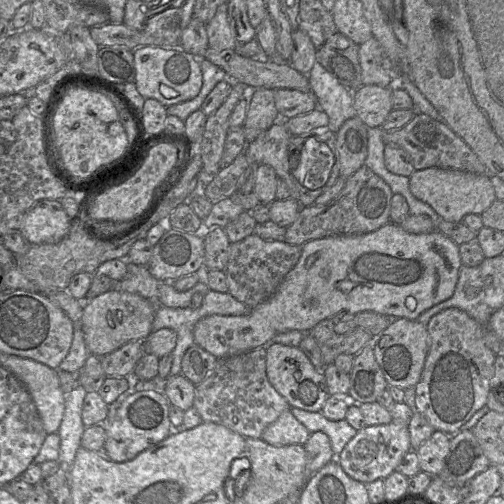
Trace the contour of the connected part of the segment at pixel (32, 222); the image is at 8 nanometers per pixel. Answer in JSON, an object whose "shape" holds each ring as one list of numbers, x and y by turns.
{"shape":[[41,200,25,213,20,232,31,245,55,244,67,235,70,225,58,200]]}

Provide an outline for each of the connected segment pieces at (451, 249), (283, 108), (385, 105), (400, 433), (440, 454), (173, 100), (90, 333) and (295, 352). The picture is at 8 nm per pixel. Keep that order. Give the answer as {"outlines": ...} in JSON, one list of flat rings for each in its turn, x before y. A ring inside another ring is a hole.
{"outlines":[[[388,222,369,233,310,240,301,246,297,263,269,299,251,308,245,315,211,315,199,320,193,331,195,345,217,359,223,359,262,347,278,333,294,330,309,332,322,320,339,313,371,311,416,320,424,311,453,295,461,265,459,245,437,229,429,233,412,234]],[[286,88,274,89,274,102,280,119,305,114,318,107,311,91,302,92]],[[362,85,353,91,353,104,356,115,368,127,381,127,388,114,393,110,391,87]],[[391,421,389,424,365,426,345,445,336,456,345,473,352,479,367,484,375,480,384,480,393,473,403,456,410,451,408,423]],[[434,431,429,439,417,449,421,471,431,477,437,477,444,466,444,460,449,452,450,436]],[[142,46,133,51,133,62,137,91,143,98,155,99,164,107,191,100,202,87,200,59,184,50]],[[110,289,83,307,81,329,89,355,104,356,127,342,143,341,152,331,153,304,139,294]],[[271,344,266,349,266,376,276,392,293,408,320,412,329,396,323,372,319,372,298,347]]]}

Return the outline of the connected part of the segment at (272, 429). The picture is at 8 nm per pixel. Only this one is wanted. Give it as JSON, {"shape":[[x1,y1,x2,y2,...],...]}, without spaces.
{"shape":[[284,411,276,421,263,431,261,439,276,447,293,444,303,446,310,434,307,428,297,421,290,411]]}

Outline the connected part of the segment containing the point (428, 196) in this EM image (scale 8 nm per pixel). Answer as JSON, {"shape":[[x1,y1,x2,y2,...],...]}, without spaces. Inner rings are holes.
{"shape":[[430,167,414,170,409,177,409,188,418,200,430,205,442,219,449,222,461,222,467,214,481,215,496,199,489,175,457,169]]}

